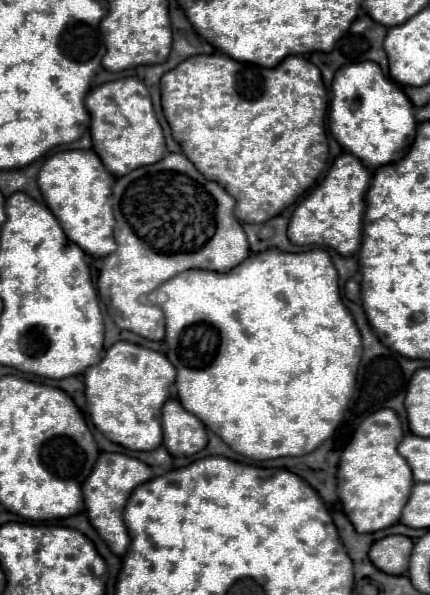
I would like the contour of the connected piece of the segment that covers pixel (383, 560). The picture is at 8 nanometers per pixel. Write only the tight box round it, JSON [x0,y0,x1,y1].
[371,536,413,574]

